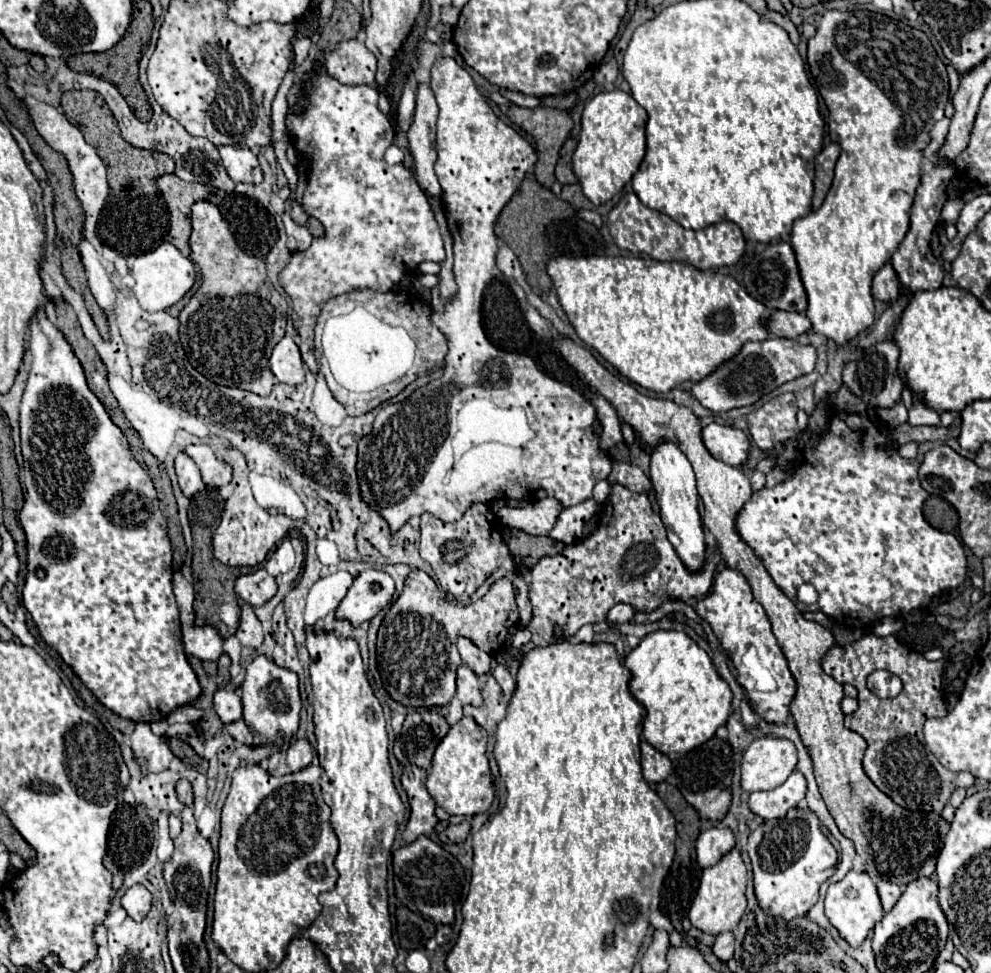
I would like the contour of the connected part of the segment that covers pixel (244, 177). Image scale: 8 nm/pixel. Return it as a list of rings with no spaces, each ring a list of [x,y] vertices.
[[[241,144],[221,146],[219,154],[221,154],[221,162],[223,162],[223,166],[233,182],[259,184],[263,180],[259,160],[247,146],[241,146]]]

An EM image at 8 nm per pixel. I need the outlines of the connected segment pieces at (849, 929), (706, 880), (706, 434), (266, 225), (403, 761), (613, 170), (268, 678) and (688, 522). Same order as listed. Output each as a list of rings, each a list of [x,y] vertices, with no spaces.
[[[851,870],[843,880],[829,884],[827,896],[825,896],[825,916],[839,930],[841,938],[849,942],[849,946],[853,948],[861,946],[863,940],[873,930],[873,926],[883,918],[881,900],[879,900],[873,880],[867,874],[859,874]]]
[[[733,848],[715,866],[703,870],[697,896],[693,898],[693,904],[689,910],[691,924],[711,936],[717,936],[721,932],[733,932],[747,908],[745,884],[747,884],[747,868],[745,868],[739,852]]]
[[[711,422],[701,430],[701,438],[709,454],[729,466],[743,466],[749,452],[747,436],[731,426],[721,426]]]
[[[221,194],[221,214],[229,222],[237,244],[251,256],[265,260],[279,240],[277,224],[255,198],[243,194]]]
[[[421,708],[407,714],[401,734],[395,738],[393,756],[401,766],[413,764],[419,768],[429,768],[437,744],[447,734],[449,724],[431,708]]]
[[[599,92],[583,110],[583,128],[573,152],[573,172],[579,178],[583,194],[595,204],[609,202],[637,172],[645,156],[647,112],[629,92]]]
[[[257,656],[249,666],[245,680],[241,684],[243,700],[243,720],[257,736],[259,744],[273,744],[281,738],[291,738],[299,730],[299,678],[287,668],[279,668],[271,658]]]
[[[663,442],[651,454],[651,484],[659,502],[659,514],[667,528],[667,538],[677,556],[689,572],[699,572],[705,564],[705,532],[699,516],[699,494],[695,488],[695,474],[685,454],[673,444]]]

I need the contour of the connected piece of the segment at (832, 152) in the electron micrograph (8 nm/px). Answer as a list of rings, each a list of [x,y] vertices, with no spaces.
[[[831,142],[827,144],[821,154],[815,158],[815,192],[813,192],[813,210],[817,210],[821,206],[821,202],[825,200],[829,188],[831,188],[831,182],[833,182],[833,168],[835,168],[835,162],[841,154],[841,148],[839,144]]]

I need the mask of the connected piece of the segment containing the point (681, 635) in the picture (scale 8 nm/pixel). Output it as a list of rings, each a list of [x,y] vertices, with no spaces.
[[[657,630],[657,632],[647,634],[639,642],[639,646],[627,654],[623,664],[631,672],[629,692],[647,712],[645,720],[643,720],[643,736],[655,750],[659,750],[663,754],[689,752],[689,750],[705,744],[707,740],[711,740],[715,730],[727,722],[733,694],[731,694],[727,682],[717,674],[709,654],[703,648],[699,648],[685,632]]]

